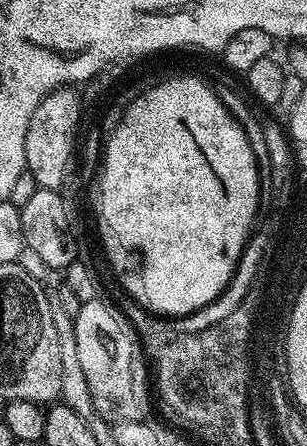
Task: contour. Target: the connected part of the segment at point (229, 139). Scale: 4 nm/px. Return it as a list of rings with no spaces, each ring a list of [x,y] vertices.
[[[193,76],[164,79],[160,83],[144,91],[138,99],[132,100],[126,110],[121,111],[116,125],[109,131],[104,142],[104,153],[100,158],[100,169],[102,168],[102,179],[98,182],[98,196],[96,206],[106,206],[106,218],[110,218],[110,226],[126,238],[126,242],[134,242],[142,254],[146,254],[146,298],[154,302],[155,315],[159,316],[181,316],[193,313],[215,301],[222,291],[229,285],[238,266],[238,259],[242,250],[247,246],[251,237],[252,227],[255,225],[254,213],[260,210],[258,169],[252,148],[248,144],[248,136],[240,128],[240,124],[226,111],[226,105],[218,99],[215,87],[201,78]]]

